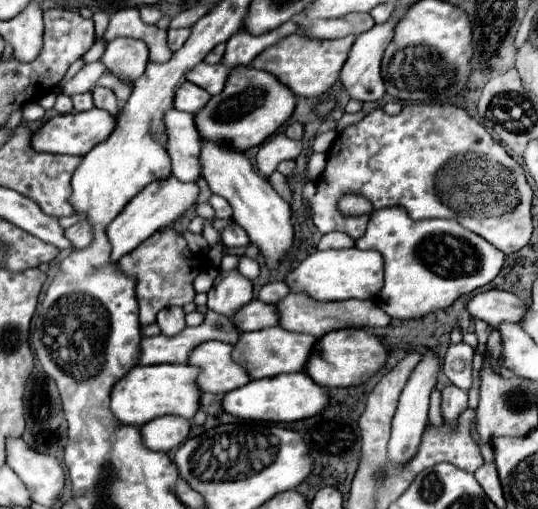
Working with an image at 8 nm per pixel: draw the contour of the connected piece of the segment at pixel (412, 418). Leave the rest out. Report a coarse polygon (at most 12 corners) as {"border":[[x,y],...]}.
{"border":[[433,349],[413,369],[393,417],[391,463],[415,455],[437,383]]}

